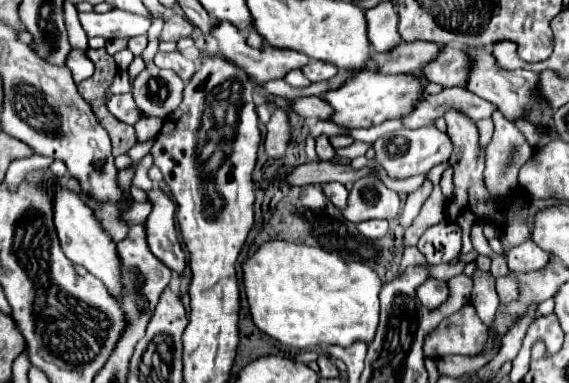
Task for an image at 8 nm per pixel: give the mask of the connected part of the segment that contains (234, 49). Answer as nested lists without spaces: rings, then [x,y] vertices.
[[[219,20],[215,26],[213,26],[213,32],[211,36],[217,40],[219,44],[219,50],[223,52],[223,56],[231,62],[235,62],[237,66],[241,66],[249,76],[253,76],[253,80],[257,82],[259,88],[263,88],[265,82],[269,80],[277,80],[277,78],[285,78],[289,70],[295,70],[295,68],[301,68],[305,64],[309,64],[309,58],[303,56],[301,52],[295,52],[295,50],[281,50],[281,48],[273,48],[269,44],[265,44],[263,48],[251,48],[247,44],[247,38],[233,26],[229,24],[227,20]]]

